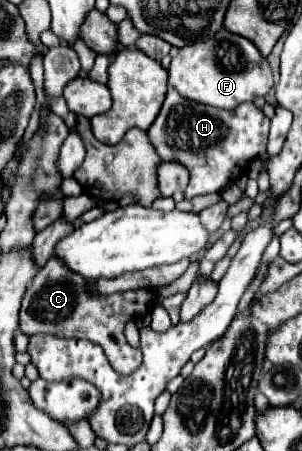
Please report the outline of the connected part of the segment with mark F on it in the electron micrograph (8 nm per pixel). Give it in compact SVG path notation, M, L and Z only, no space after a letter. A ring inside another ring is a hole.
M220 29L212 39L194 41L178 51L168 67L168 85L190 101L220 109L234 109L240 103L266 95L274 85L274 77L268 61L260 55L254 43Z

